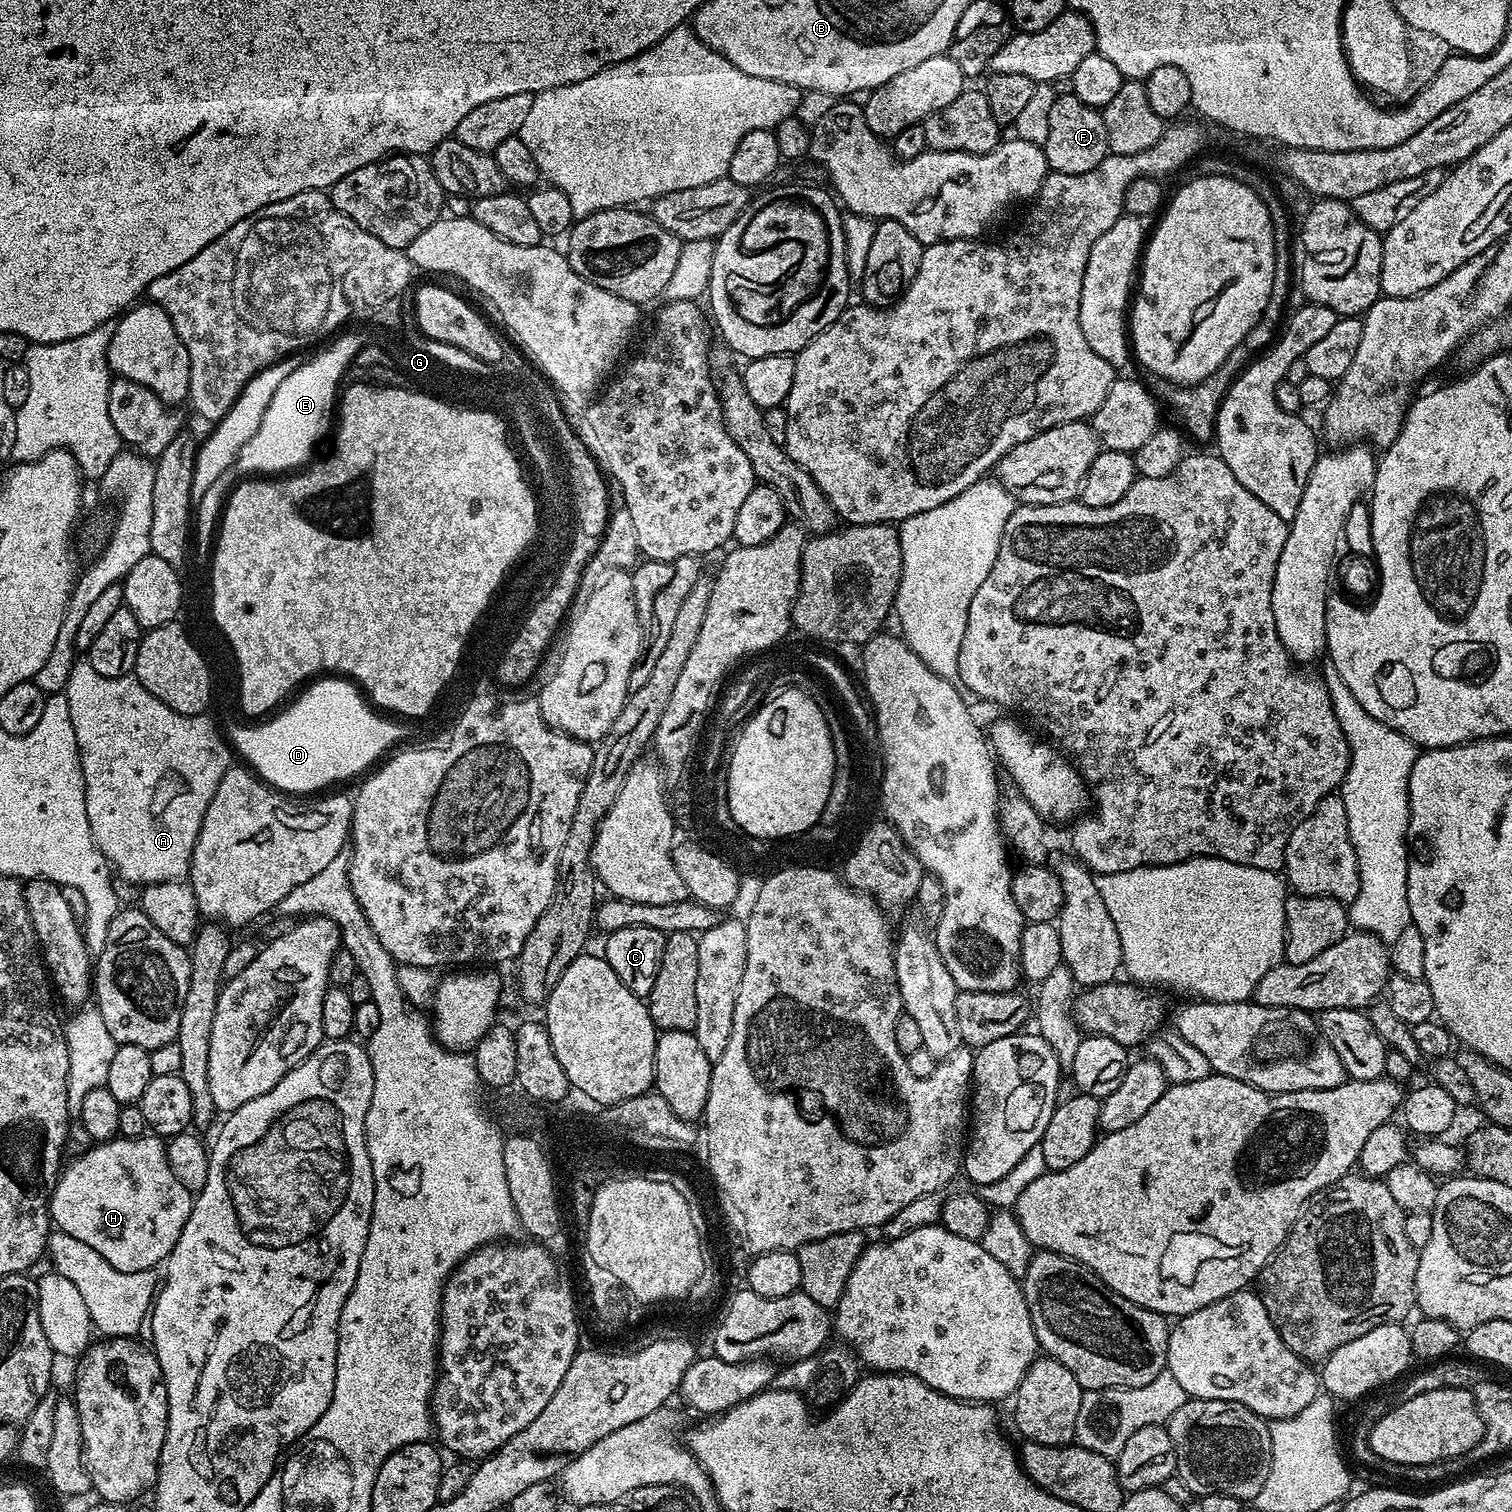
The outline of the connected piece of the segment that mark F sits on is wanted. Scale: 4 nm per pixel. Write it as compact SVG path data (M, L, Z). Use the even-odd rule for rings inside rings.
M1071 94L1057 95L1050 110L1050 130L1046 133L1046 142L1042 146L1046 154L1049 169L1058 174L1086 174L1086 170L1094 170L1098 162L1102 162L1110 154L1106 142L1106 122L1103 111L1086 106L1077 96Z

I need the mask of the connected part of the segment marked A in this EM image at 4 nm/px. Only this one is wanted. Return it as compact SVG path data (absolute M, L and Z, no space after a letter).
M86 658L77 659L76 663L72 665L68 685L62 689L62 694L68 699L70 722L74 722L74 738L78 738L78 750L86 790L86 818L90 818L90 830L94 842L102 850L108 863L112 865L115 875L141 886L171 880L184 880L188 874L188 863L192 857L194 842L198 842L198 830L202 830L202 818L206 818L206 806L210 806L210 798L214 798L214 790L218 790L218 782L222 782L222 778L234 764L233 749L222 735L218 724L216 728L215 722L208 714L203 716L178 714L178 710L170 710L170 706L166 706L166 702L158 702L158 698L154 698L154 694L150 694L150 690L146 690L146 686L142 686L142 682L138 682L135 675L106 678L102 674L98 674Z

